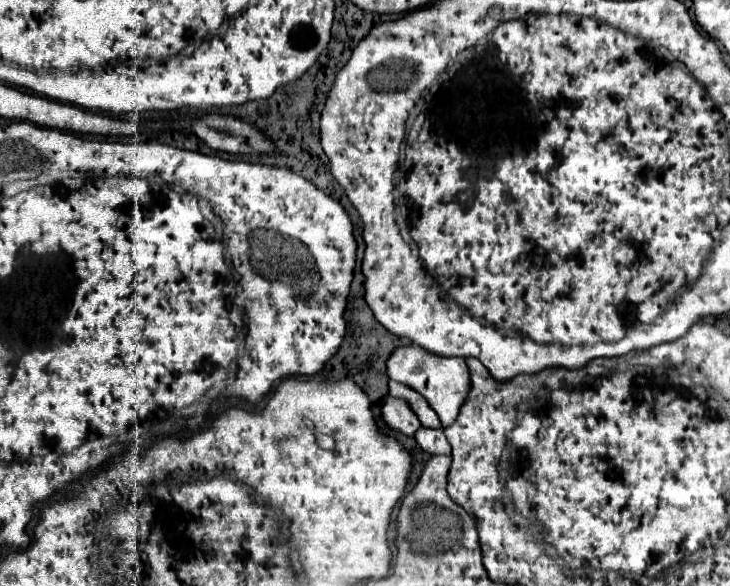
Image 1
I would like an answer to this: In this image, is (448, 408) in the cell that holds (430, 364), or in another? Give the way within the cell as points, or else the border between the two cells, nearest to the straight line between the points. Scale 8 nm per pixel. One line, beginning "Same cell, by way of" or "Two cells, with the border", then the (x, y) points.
Same cell, by way of (440, 386)

